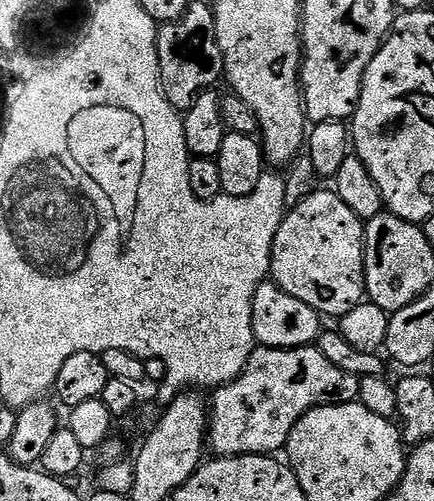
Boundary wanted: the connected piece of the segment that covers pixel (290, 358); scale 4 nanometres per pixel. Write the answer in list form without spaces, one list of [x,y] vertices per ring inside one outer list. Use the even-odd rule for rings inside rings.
[[[257,347],[251,353],[249,363],[241,371],[237,379],[233,379],[227,385],[218,386],[214,390],[215,398],[209,401],[209,449],[215,457],[244,457],[247,453],[262,453],[264,455],[275,455],[286,446],[289,435],[293,427],[311,409],[316,409],[318,405],[350,405],[359,395],[359,377],[356,374],[346,373],[339,365],[334,365],[319,347],[304,347],[302,349],[264,349]]]

